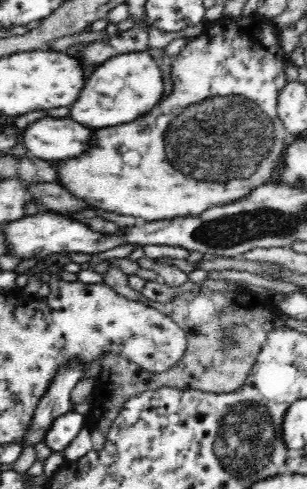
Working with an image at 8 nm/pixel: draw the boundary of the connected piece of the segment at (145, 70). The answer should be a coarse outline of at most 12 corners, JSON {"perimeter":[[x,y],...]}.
{"perimeter":[[148,49],[94,70],[72,107],[102,129],[144,117],[163,99]]}

